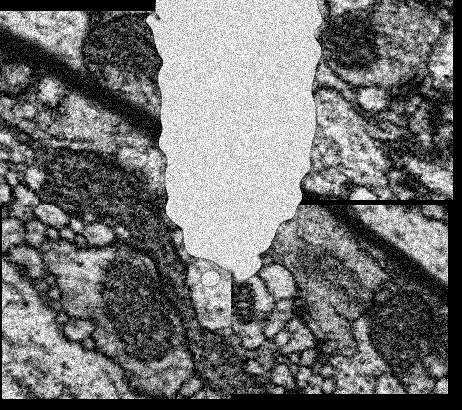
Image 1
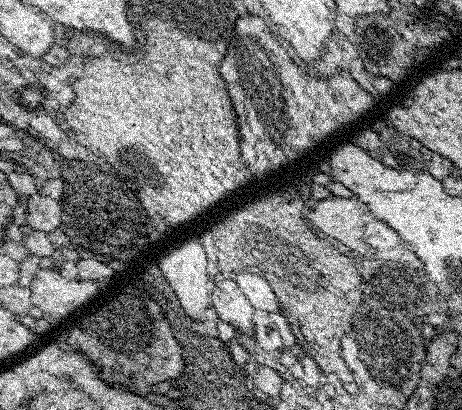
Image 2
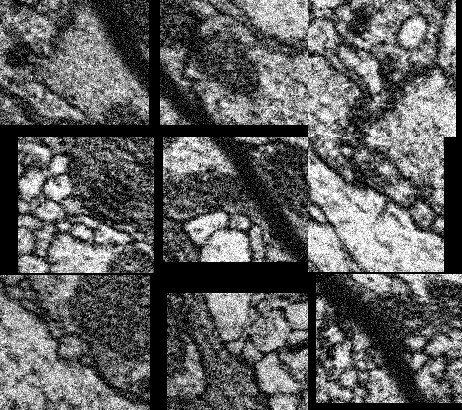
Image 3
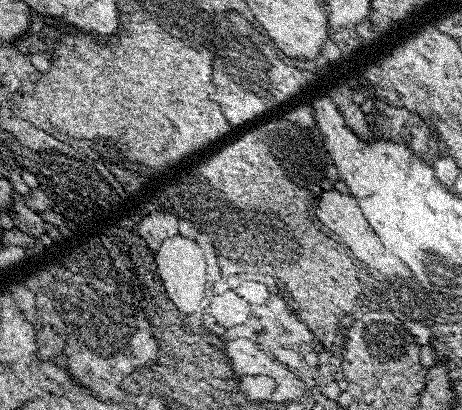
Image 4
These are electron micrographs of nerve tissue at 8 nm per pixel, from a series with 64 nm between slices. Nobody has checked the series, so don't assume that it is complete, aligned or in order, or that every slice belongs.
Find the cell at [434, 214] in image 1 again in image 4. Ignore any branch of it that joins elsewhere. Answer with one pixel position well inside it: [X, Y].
[447, 169]

